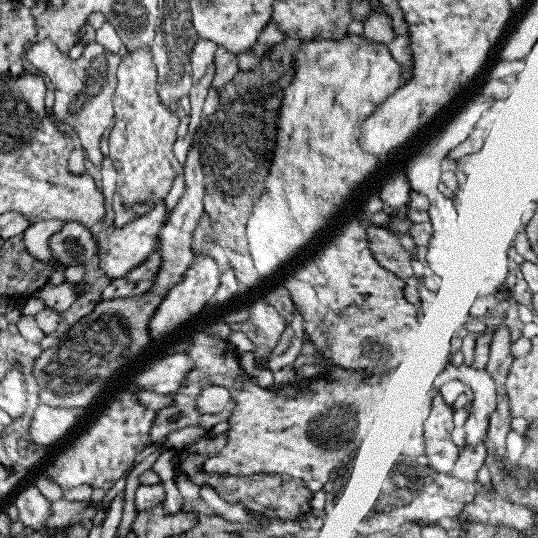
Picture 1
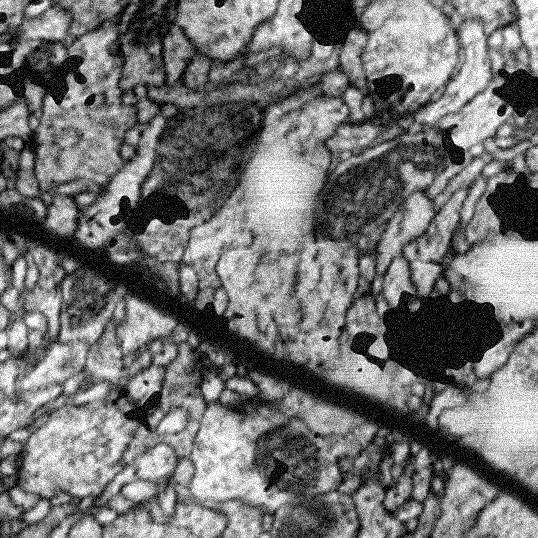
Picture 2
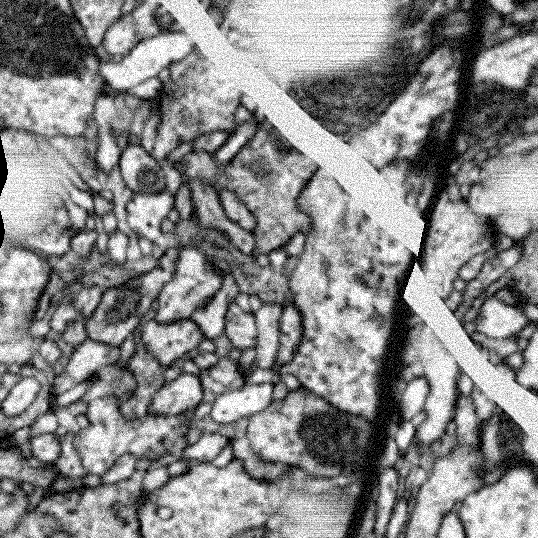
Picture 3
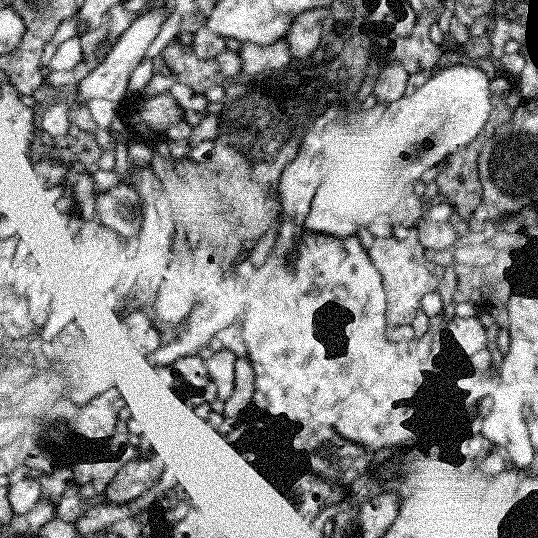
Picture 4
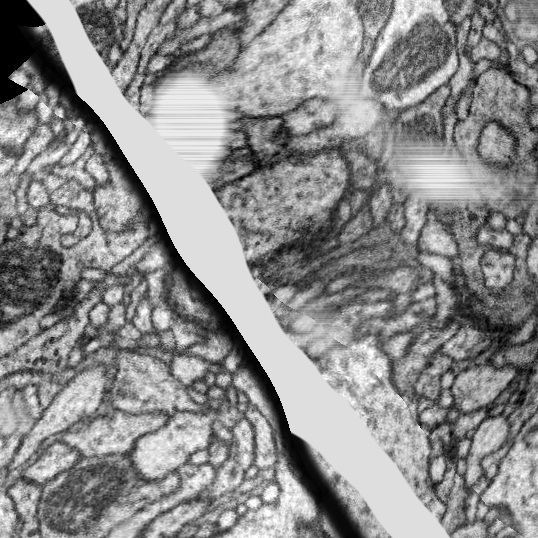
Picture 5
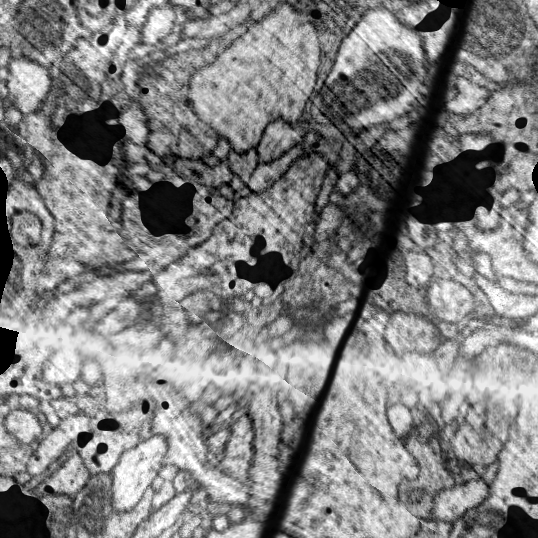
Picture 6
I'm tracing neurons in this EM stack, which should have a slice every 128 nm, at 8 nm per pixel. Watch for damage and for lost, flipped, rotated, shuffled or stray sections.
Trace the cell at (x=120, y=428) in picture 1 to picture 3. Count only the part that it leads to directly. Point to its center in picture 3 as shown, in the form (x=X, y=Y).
(x=110, y=436)

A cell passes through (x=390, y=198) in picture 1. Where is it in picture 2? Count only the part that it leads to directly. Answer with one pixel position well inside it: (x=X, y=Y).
(x=396, y=286)

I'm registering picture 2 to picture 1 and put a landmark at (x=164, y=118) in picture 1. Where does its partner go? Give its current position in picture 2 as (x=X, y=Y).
(x=118, y=113)

